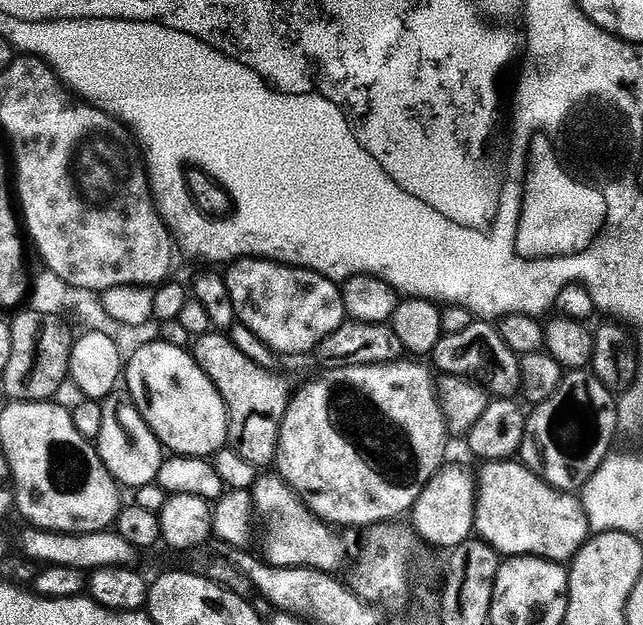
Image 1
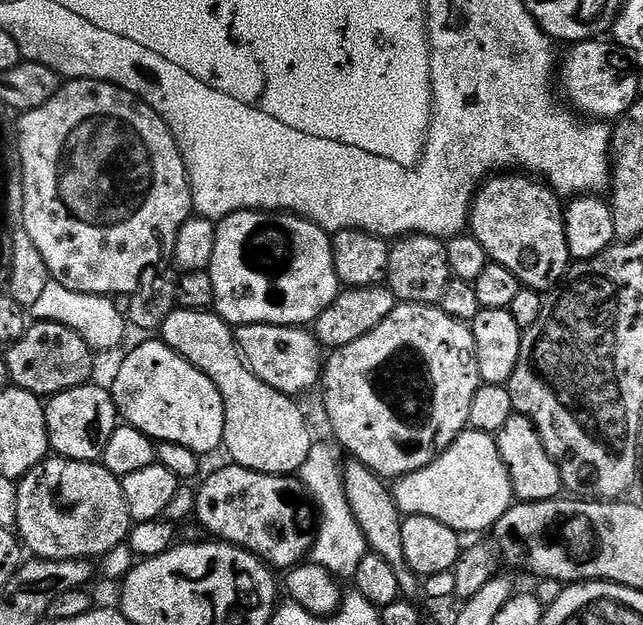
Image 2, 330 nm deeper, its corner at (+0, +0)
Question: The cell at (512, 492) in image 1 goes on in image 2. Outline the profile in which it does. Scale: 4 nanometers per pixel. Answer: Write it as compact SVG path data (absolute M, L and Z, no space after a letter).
M465 430L458 439L443 449L436 459L429 462L425 468L419 468L417 472L409 476L401 476L394 484L396 505L400 507L404 516L425 516L434 518L446 526L450 526L458 534L464 532L484 532L492 530L496 523L504 517L506 510L514 503L512 491L512 479L495 439L487 432Z

